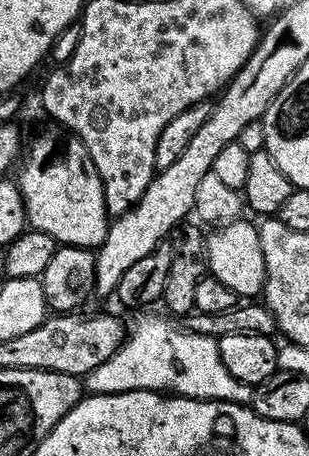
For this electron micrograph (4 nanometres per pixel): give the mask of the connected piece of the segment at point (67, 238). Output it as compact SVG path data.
M38 137L31 145L29 142L28 152L17 170L19 173L16 173L16 180L24 195L29 228L39 229L52 235L55 241L62 245L75 245L81 249L97 250L104 243L111 222L111 218L106 212L104 187L100 175L96 171L96 164L92 163L86 148L80 143L73 144L58 145L58 141L54 137Z

